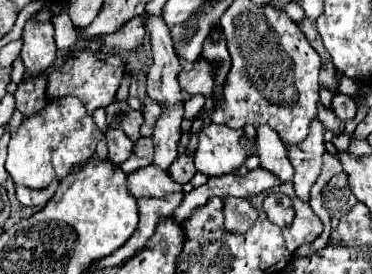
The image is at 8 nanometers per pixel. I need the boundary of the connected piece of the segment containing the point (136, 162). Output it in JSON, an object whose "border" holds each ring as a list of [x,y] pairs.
{"border":[[[140,137],[140,141],[134,143],[132,155],[122,165],[118,165],[118,167],[124,173],[132,173],[132,171],[136,171],[136,169],[140,169],[144,165],[150,165],[152,163],[152,151],[154,151],[152,139],[150,137]]]}

